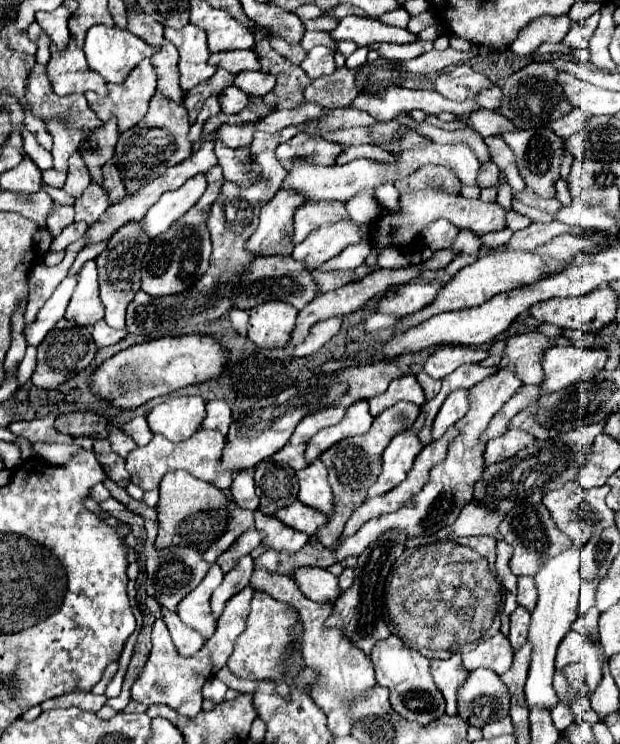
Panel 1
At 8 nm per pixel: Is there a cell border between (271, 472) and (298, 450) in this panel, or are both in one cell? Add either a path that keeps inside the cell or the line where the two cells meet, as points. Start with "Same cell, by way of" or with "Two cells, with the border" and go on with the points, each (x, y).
Two cells, with the border (269, 460), (271, 462), (289, 465), (296, 472)

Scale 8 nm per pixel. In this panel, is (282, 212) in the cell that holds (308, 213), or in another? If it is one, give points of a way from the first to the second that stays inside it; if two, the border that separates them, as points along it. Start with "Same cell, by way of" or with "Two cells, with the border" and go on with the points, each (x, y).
Two cells, with the border (293, 246), (288, 236), (293, 228), (294, 211), (295, 208), (302, 206), (305, 200)

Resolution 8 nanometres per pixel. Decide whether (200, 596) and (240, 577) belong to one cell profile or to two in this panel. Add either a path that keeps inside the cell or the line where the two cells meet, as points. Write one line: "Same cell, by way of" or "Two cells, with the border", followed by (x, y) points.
Two cells, with the border (217, 620), (215, 620), (214, 616), (211, 614), (211, 596), (212, 593), (222, 584), (222, 581), (224, 580), (225, 576)

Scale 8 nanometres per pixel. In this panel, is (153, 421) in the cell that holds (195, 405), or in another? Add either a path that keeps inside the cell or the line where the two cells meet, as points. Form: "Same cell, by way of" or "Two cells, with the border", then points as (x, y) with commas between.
Same cell, by way of (173, 416)

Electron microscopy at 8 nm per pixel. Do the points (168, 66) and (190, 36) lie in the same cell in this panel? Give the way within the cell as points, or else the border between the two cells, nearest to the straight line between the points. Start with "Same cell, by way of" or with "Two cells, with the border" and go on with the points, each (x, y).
Two cells, with the border (176, 49), (179, 53), (178, 67), (180, 72), (180, 87), (183, 89), (183, 92), (185, 92)

